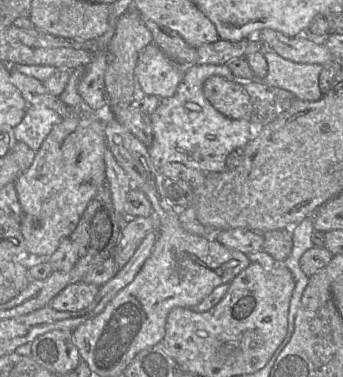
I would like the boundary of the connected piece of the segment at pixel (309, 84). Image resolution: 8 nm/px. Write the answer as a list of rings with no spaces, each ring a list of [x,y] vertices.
[[[265,50],[263,53],[268,64],[263,83],[287,90],[298,100],[317,101],[321,98],[319,75],[322,65],[292,62],[273,50]]]

